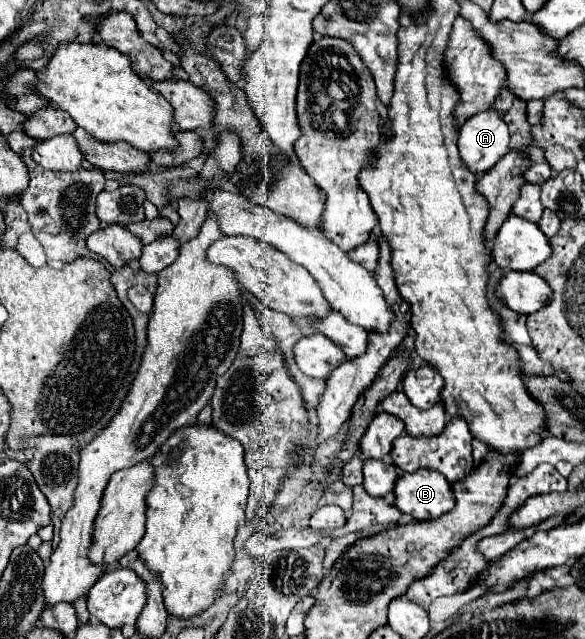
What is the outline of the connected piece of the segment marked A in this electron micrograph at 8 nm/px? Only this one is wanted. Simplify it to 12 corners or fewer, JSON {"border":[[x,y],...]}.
{"border":[[493,106],[465,120],[459,152],[475,174],[509,152]]}

